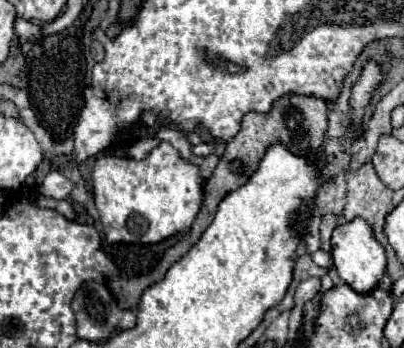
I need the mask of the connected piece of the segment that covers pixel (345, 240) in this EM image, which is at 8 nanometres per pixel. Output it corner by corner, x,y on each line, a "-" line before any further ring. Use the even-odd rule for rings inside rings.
353,218
345,224
339,224
333,230
331,254
333,254
339,278
357,292
365,294
365,292
373,290
385,274
385,264
387,264
385,250
379,244
379,240
373,238
373,230
369,230
369,222
365,222
365,218

